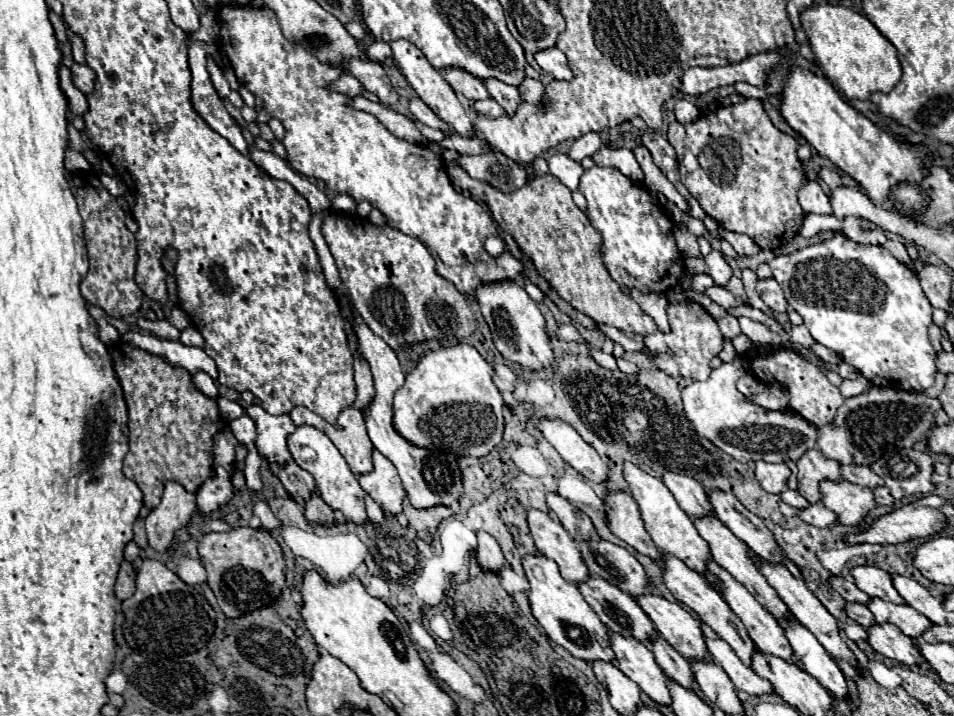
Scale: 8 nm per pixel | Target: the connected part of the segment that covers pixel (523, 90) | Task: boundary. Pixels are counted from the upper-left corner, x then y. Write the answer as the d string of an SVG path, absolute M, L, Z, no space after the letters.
M526 78L520 86L518 86L520 94L522 94L522 100L524 102L530 102L530 104L542 104L544 98L546 98L546 92L544 92L544 84L540 80L532 80L532 78Z

